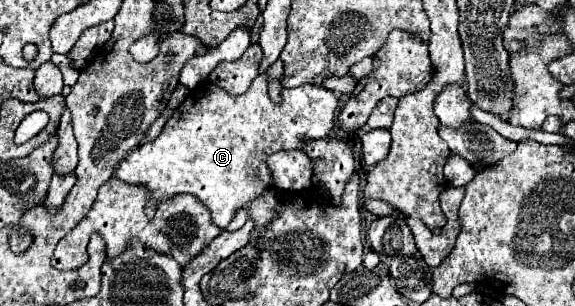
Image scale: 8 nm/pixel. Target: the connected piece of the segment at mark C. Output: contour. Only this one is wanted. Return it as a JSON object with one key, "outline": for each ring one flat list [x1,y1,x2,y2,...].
{"outline":[[276,61,266,73,258,75,256,81,252,81,244,95,238,97,212,83,198,85,186,95,184,103,166,121,156,141,132,149,126,159,120,161,120,165,116,167,116,177,128,185,144,185,149,191,150,198,145,206,148,219,154,217,161,201,178,193,186,193,202,201,212,215,212,223,224,229,240,207,248,205,248,201,258,197,264,189,272,187,272,175,266,169,268,155,282,149,300,149,310,139,328,137,328,133,336,127,336,93,324,89,322,85,300,85,296,89,282,89,282,103,274,105,268,97,268,79,278,77,280,73,284,73,284,65,282,61]]}

